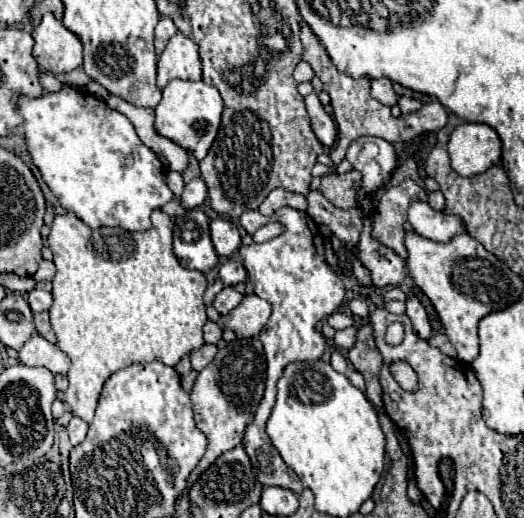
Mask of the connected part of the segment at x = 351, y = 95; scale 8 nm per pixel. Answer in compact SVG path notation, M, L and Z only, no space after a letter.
M307 24L301 26L301 42L303 42L303 60L311 64L315 76L323 82L325 92L331 96L331 106L333 106L333 114L335 114L335 122L339 128L339 136L335 142L335 148L331 150L331 160L335 164L339 164L345 158L345 152L349 148L349 144L361 136L379 136L387 142L407 142L411 138L415 138L421 132L433 132L433 130L441 130L447 124L449 112L443 108L443 104L439 100L433 100L429 104L425 104L421 108L421 112L413 112L401 118L391 116L391 108L373 100L369 94L369 78L349 78L347 74L341 74L333 62L329 60L325 48L319 44L317 36L311 32L311 28Z

